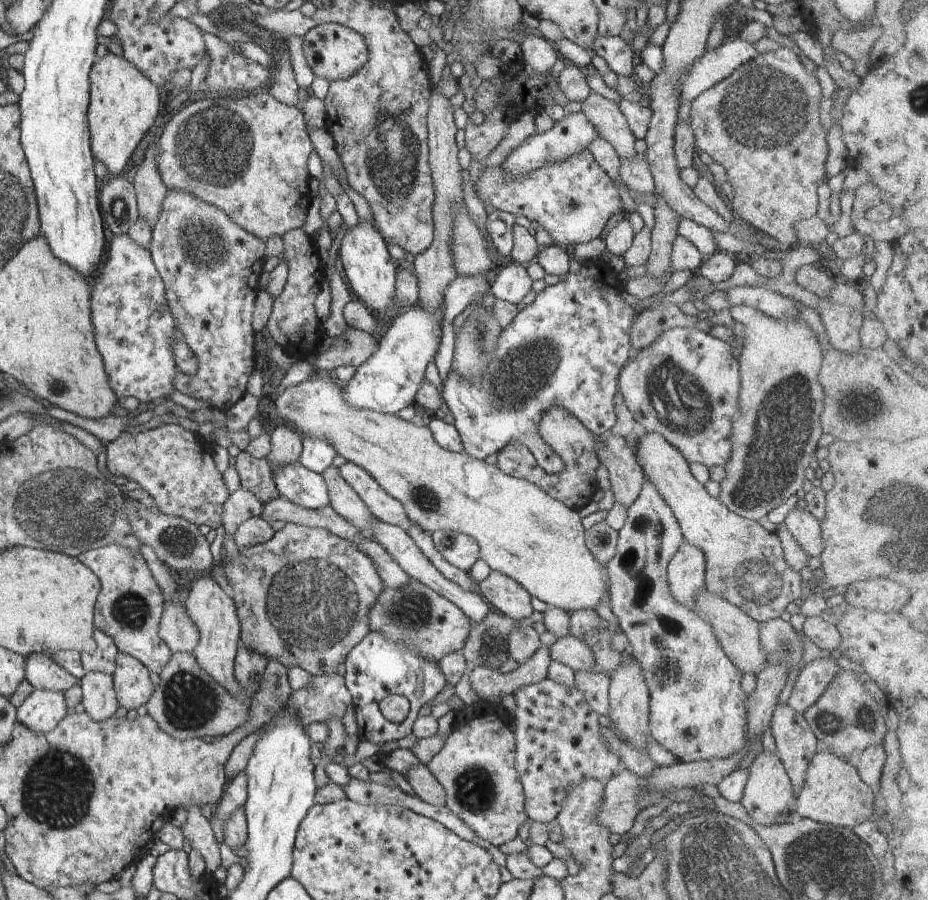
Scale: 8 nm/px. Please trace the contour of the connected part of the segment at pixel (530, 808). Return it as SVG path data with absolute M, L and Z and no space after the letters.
M545 678L540 682L520 687L513 697L516 705L512 714L514 770L518 773L518 780L522 787L524 814L532 823L553 823L561 808L562 798L565 798L569 788L573 788L584 779L596 779L604 784L621 770L621 766L618 757L608 750L607 743L604 744L598 735L599 715L590 710L581 692L575 686L565 687Z

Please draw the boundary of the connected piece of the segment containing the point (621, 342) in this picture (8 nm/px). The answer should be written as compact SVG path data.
M595 264L581 265L575 273L566 273L561 282L546 286L534 301L519 311L511 322L499 331L490 356L488 368L477 381L468 381L455 371L449 371L442 383L440 397L453 415L453 427L459 434L463 452L484 460L488 454L498 453L509 442L522 443L546 474L559 473L564 464L557 454L543 444L538 434L541 416L552 407L568 411L594 436L609 431L614 425L612 410L616 379L630 348L629 326L636 315L619 295L623 289L613 270L598 270Z

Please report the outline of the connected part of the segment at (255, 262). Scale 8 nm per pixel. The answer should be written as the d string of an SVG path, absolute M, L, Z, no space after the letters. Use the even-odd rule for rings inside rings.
M167 189L162 201L162 207L159 215L150 230L150 243L147 250L150 253L151 262L153 262L159 279L164 285L164 296L167 302L167 309L175 322L178 336L185 341L186 346L195 356L195 374L189 375L188 389L191 397L202 401L208 405L208 408L214 408L221 411L227 410L233 404L236 404L246 393L246 383L249 379L251 370L254 370L254 355L256 354L254 344L254 331L251 326L253 315L253 302L255 301L256 292L259 288L258 279L262 272L264 258L264 244L259 238L244 232L235 222L230 221L221 210L201 202L195 196L180 189Z

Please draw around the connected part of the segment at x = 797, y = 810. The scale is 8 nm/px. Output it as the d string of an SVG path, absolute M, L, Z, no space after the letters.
M820 748L808 762L802 787L795 796L792 811L796 816L820 822L821 825L852 829L860 822L872 819L873 801L871 788L859 779L855 768L827 749Z

